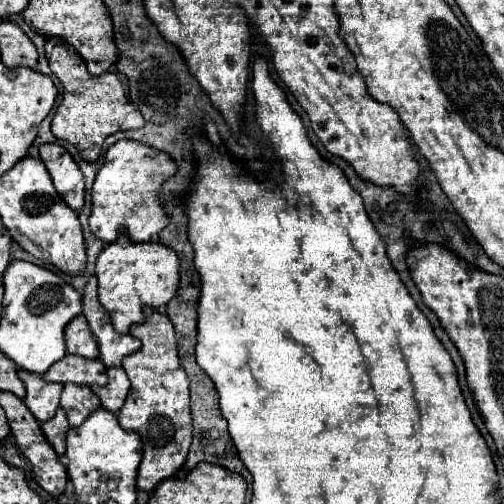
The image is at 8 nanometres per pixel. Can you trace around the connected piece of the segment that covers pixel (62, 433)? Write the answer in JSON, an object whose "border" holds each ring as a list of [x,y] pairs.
{"border":[[[62,409],[56,411],[56,415],[50,421],[42,423],[42,431],[46,435],[46,439],[50,441],[50,445],[54,447],[54,451],[62,457],[66,451],[66,433],[68,433],[68,419],[66,413]]]}

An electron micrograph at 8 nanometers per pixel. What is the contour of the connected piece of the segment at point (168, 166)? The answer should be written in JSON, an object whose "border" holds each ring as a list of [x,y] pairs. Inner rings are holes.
{"border":[[[116,141],[106,151],[92,187],[90,229],[94,235],[106,243],[112,243],[118,237],[118,231],[126,231],[134,243],[154,239],[170,223],[158,193],[164,179],[172,175],[176,175],[176,161],[168,153],[138,141]]]}

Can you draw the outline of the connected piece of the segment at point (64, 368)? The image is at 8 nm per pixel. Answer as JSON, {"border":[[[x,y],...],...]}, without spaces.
{"border":[[[66,355],[54,363],[44,375],[46,381],[56,383],[78,383],[78,385],[106,385],[106,367],[100,359],[86,359],[80,355]]]}

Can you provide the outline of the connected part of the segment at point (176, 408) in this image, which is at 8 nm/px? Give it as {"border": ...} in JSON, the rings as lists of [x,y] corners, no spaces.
{"border":[[[144,307],[146,323],[132,325],[130,335],[142,341],[142,349],[122,359],[122,367],[132,383],[124,407],[116,413],[128,431],[138,431],[144,443],[144,457],[138,469],[138,489],[152,491],[160,481],[172,477],[186,461],[192,443],[190,385],[176,349],[176,333],[168,315]]]}

